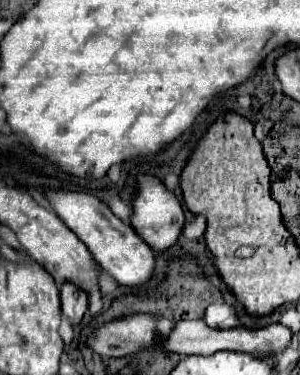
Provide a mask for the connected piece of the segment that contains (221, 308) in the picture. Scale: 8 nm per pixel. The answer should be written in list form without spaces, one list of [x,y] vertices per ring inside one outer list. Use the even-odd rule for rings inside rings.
[[[212,304],[208,306],[206,314],[204,314],[204,322],[208,326],[216,326],[216,328],[234,328],[238,326],[238,316],[236,316],[236,308],[230,304]]]

